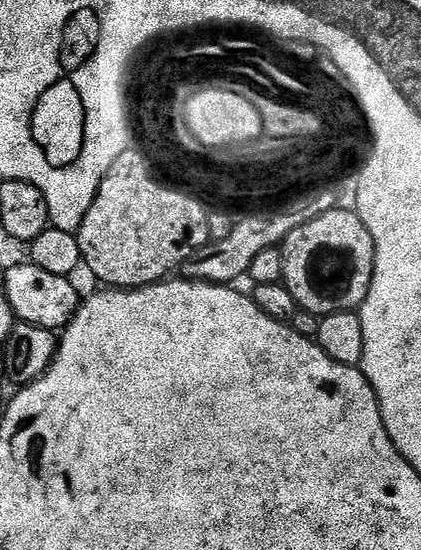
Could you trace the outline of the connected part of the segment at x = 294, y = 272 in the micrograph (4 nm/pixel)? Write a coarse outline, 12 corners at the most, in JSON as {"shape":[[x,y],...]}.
{"shape":[[354,209],[281,244],[283,286],[317,316],[358,312],[375,246]]}

